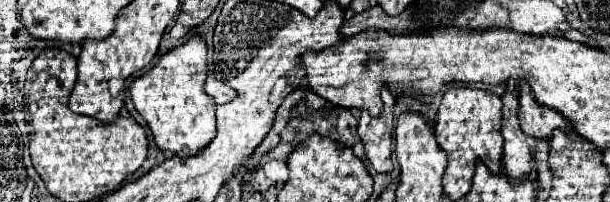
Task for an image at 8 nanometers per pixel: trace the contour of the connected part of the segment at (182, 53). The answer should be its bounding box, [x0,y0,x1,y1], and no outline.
[131,37,215,159]

